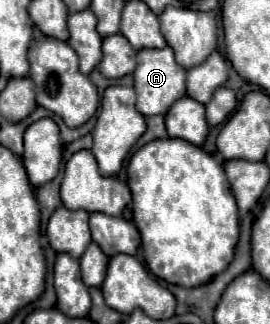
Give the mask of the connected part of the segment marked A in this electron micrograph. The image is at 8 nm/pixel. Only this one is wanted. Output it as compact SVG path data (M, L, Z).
M141 49L137 53L137 67L135 67L135 93L137 93L137 111L145 117L149 115L165 115L177 99L185 95L185 75L187 71L177 65L173 49Z

